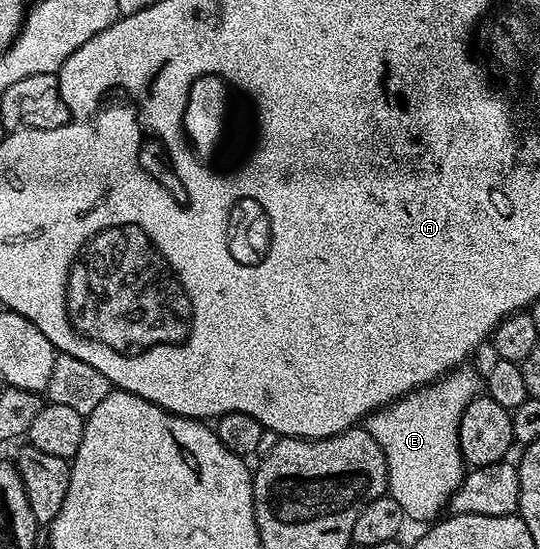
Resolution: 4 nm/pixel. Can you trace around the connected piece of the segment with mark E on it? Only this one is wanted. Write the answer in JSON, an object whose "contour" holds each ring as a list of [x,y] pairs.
{"contour":[[[470,368],[453,369],[439,381],[431,381],[407,397],[371,413],[364,422],[372,439],[380,443],[380,451],[384,451],[388,463],[388,495],[400,503],[411,522],[433,522],[449,506],[450,496],[462,482],[460,421],[472,399],[484,389],[480,373]]]}

